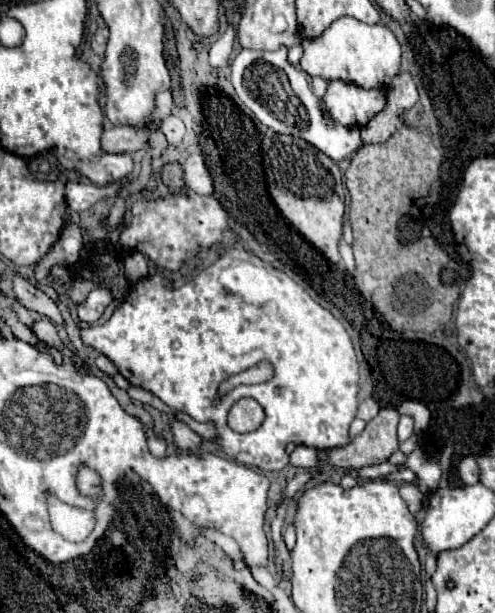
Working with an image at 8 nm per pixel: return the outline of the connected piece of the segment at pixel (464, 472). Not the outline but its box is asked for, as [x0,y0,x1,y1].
[459,456,479,484]

